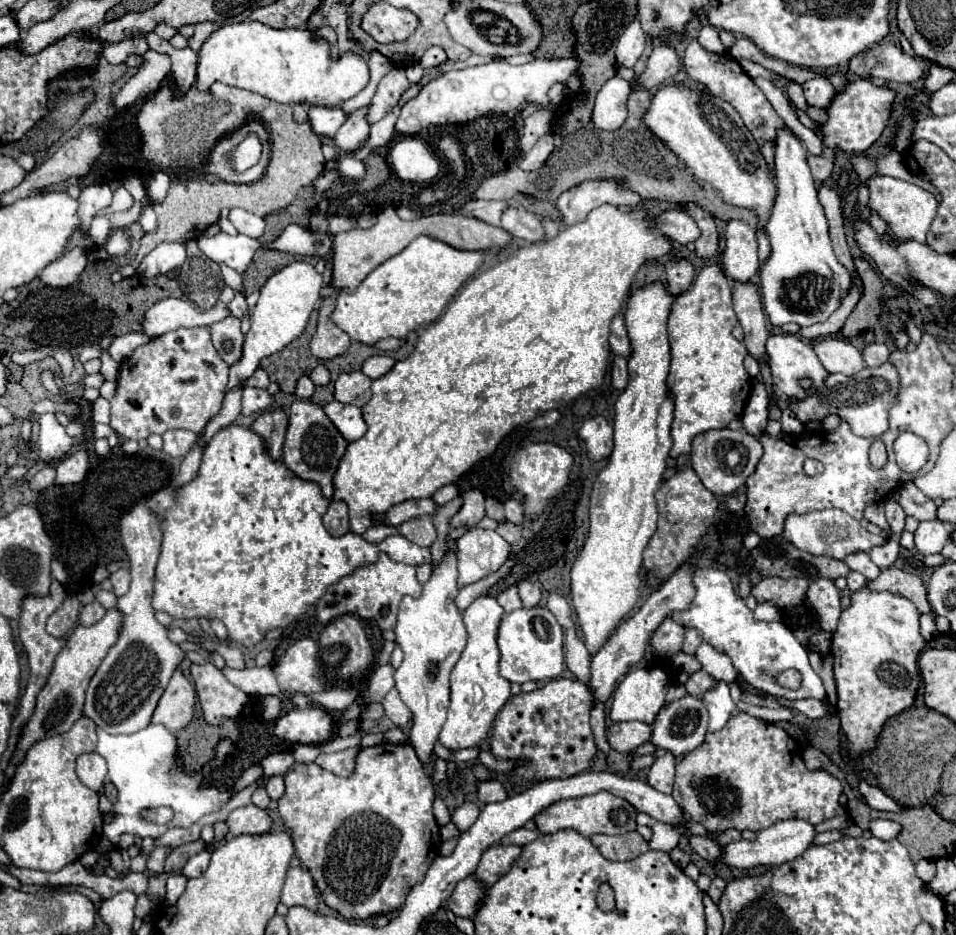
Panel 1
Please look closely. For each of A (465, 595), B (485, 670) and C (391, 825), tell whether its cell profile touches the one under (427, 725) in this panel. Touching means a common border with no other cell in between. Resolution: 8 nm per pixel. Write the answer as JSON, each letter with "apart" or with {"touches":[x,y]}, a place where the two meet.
{"A":{"touches":[456,603]},"B":{"touches":[450,673]},"C":{"touches":[415,752]}}

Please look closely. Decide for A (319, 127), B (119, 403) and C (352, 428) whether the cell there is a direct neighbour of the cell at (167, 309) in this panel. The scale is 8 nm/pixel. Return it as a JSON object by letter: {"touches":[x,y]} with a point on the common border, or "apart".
{"A":"apart","B":{"touches":[182,327]},"C":"apart"}

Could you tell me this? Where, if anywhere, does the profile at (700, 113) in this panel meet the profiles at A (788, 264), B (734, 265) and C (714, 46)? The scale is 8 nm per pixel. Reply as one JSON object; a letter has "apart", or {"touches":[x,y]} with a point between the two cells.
{"A":{"touches":[770,216]},"B":{"touches":[757,248]},"C":"apart"}

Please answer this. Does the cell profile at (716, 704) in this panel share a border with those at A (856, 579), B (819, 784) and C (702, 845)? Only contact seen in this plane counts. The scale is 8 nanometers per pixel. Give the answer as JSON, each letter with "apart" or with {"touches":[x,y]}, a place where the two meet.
{"A":"apart","B":{"touches":[722,727]},"C":"apart"}

